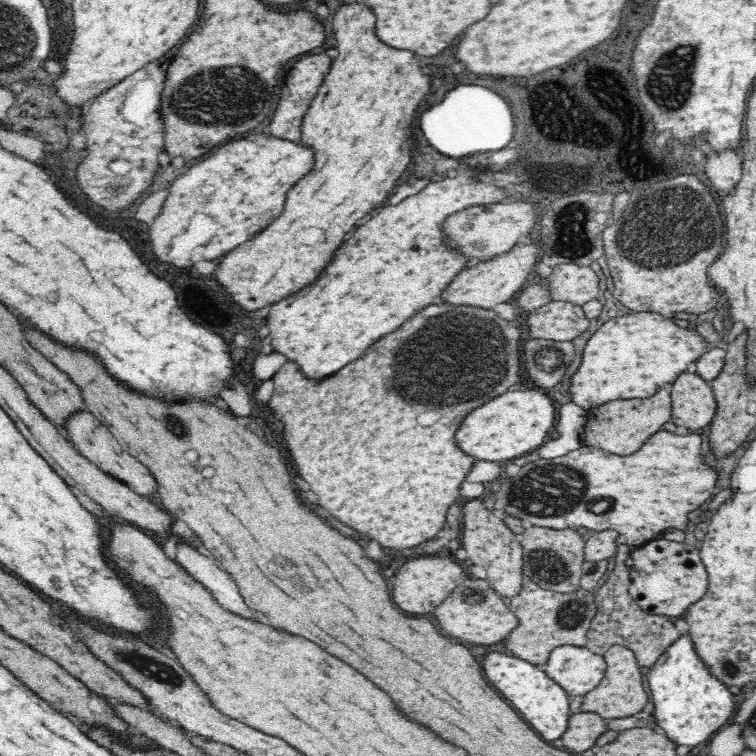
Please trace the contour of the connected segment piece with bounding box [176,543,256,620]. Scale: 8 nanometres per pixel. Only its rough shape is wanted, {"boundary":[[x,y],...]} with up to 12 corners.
{"boundary":[[177,543],[180,562],[226,610],[256,620],[216,560]]}

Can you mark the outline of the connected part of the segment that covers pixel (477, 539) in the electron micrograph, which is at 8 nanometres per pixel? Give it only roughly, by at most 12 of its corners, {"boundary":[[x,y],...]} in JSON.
{"boundary":[[472,499],[461,548],[506,600],[521,591],[523,548],[502,517]]}

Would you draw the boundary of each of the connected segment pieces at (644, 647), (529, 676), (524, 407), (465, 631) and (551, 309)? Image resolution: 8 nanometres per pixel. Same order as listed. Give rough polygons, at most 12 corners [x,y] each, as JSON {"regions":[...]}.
{"regions":[[[617,544],[614,569],[595,592],[585,647],[633,650],[651,667],[681,634],[669,616],[632,600],[632,550]],[[492,652],[486,678],[552,742],[570,695],[522,658]],[[514,390],[464,418],[456,444],[488,462],[546,442],[556,408]],[[454,589],[434,616],[472,644],[505,640],[519,623],[500,597],[468,606]],[[580,304],[531,311],[528,338],[573,341],[589,326]]]}

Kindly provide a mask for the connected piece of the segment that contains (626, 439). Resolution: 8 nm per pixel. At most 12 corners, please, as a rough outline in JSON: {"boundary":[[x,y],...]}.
{"boundary":[[671,388],[587,411],[583,444],[635,453],[671,420]]}

